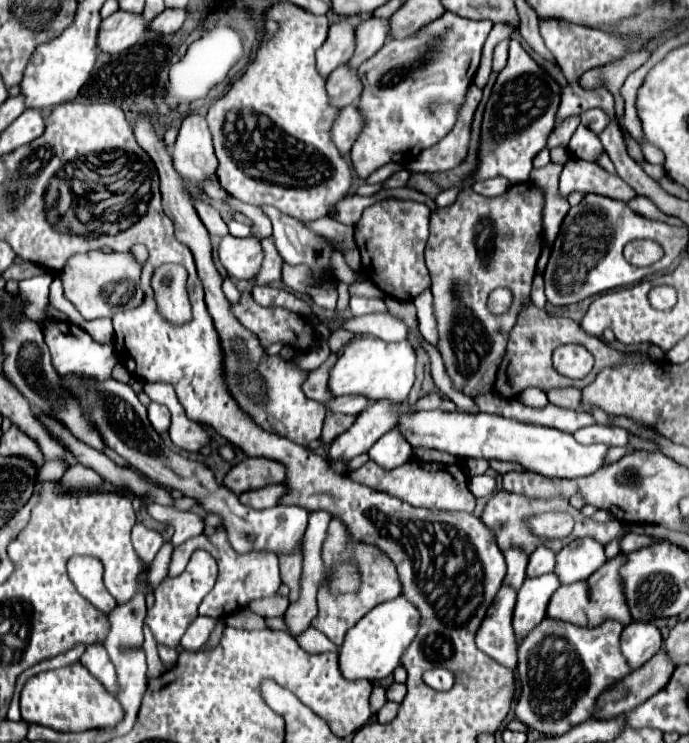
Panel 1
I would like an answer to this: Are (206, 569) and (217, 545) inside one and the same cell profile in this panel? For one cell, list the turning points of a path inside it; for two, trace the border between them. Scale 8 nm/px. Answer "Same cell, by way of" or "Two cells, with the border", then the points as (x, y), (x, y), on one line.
Two cells, with the border (180, 575), (186, 569), (194, 551), (203, 549), (211, 553), (212, 557), (216, 560), (219, 573), (214, 588), (204, 597)

